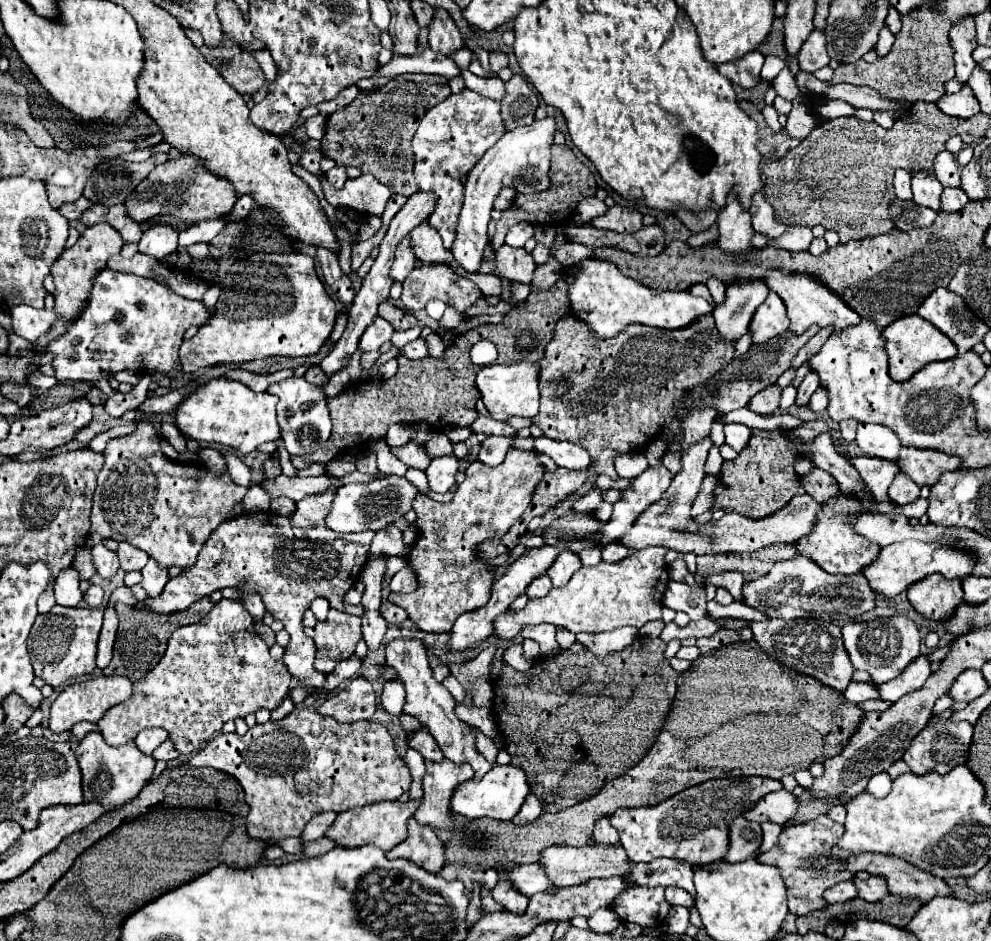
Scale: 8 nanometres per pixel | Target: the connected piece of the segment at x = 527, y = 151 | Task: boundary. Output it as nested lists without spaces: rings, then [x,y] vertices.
[[[545,118],[545,120],[535,120],[531,126],[515,128],[487,150],[487,154],[477,162],[473,172],[467,174],[465,182],[465,198],[463,198],[463,208],[459,214],[457,222],[457,240],[451,246],[451,252],[457,260],[457,264],[469,272],[469,274],[479,274],[479,266],[483,262],[483,250],[489,242],[487,238],[487,224],[491,220],[491,210],[493,202],[499,196],[503,188],[515,188],[517,194],[531,196],[537,192],[545,192],[551,186],[549,170],[551,170],[551,144],[553,144],[553,134],[555,134],[555,120]]]

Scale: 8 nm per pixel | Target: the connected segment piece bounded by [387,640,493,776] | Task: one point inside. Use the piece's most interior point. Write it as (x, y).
(430, 702)

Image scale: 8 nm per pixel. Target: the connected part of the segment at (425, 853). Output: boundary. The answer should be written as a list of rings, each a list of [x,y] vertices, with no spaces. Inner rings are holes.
[[[415,818],[407,822],[407,840],[387,852],[387,858],[409,860],[423,870],[437,874],[445,866],[445,848],[431,826],[421,826]]]

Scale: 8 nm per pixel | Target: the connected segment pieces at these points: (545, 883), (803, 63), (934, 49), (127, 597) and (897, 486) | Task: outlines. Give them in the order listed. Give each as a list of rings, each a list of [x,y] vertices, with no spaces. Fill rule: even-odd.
[[[525,864],[513,870],[499,870],[499,880],[511,880],[515,888],[525,896],[533,896],[535,892],[543,892],[553,886],[553,882],[545,878],[545,870],[541,864]]]
[[[813,30],[799,52],[799,66],[805,72],[819,70],[829,64],[829,54],[825,50],[825,34],[821,30]]]
[[[935,4],[919,6],[917,10],[901,16],[903,28],[897,34],[893,48],[887,56],[877,58],[875,62],[851,62],[851,64],[839,64],[839,68],[833,74],[833,80],[829,84],[857,84],[857,86],[869,86],[883,94],[885,98],[897,98],[907,102],[937,102],[945,94],[945,82],[955,78],[955,66],[953,66],[953,48],[949,42],[949,20],[941,16],[941,12],[935,8]]]
[[[119,586],[119,588],[115,588],[115,592],[111,594],[111,600],[109,600],[109,604],[113,606],[117,600],[125,600],[125,604],[127,606],[133,606],[133,604],[137,604],[139,602],[139,598],[135,598],[133,596],[133,592],[131,592],[131,588],[129,586]]]
[[[899,472],[899,476],[889,486],[889,498],[901,506],[915,502],[919,498],[919,492],[921,492],[921,488],[911,478],[907,478],[907,474],[903,474],[903,472]]]

